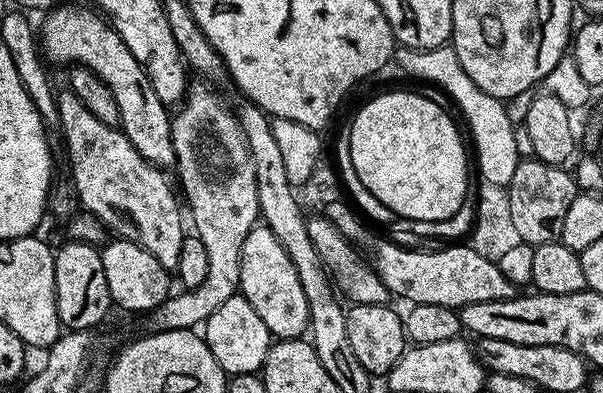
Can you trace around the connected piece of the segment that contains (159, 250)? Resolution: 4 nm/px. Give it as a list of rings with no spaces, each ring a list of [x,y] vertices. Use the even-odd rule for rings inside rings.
[[[68,88],[57,92],[58,125],[65,134],[69,164],[71,166],[71,186],[78,203],[96,217],[112,233],[124,240],[143,246],[148,253],[158,259],[159,264],[170,272],[176,271],[179,264],[180,247],[183,246],[187,232],[183,230],[183,218],[177,198],[167,182],[166,173],[153,165],[131,145],[129,137],[122,129],[103,123],[96,118],[75,97]]]

